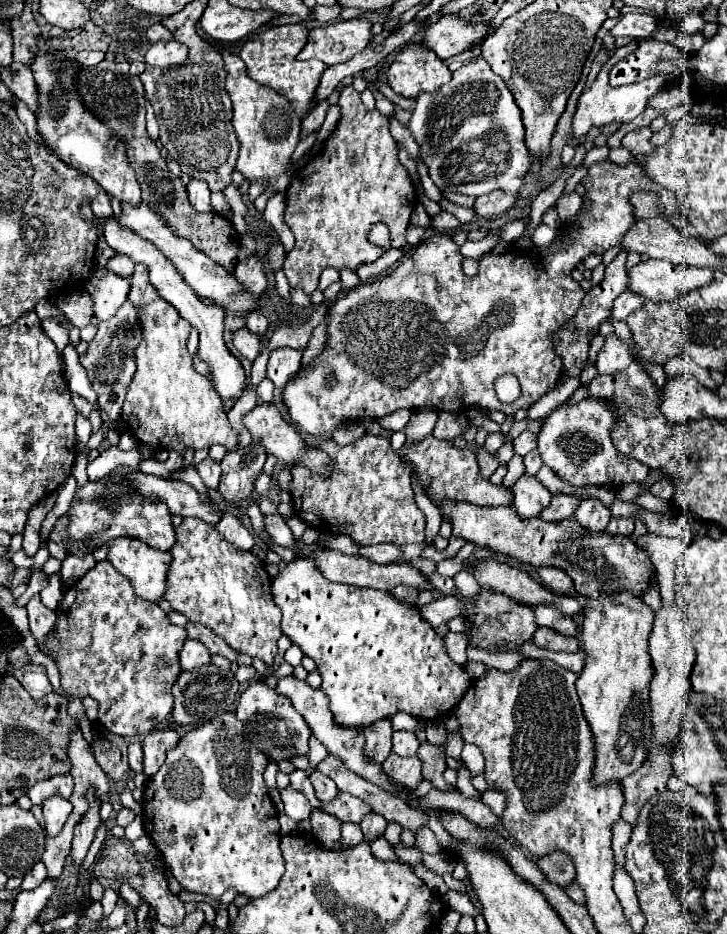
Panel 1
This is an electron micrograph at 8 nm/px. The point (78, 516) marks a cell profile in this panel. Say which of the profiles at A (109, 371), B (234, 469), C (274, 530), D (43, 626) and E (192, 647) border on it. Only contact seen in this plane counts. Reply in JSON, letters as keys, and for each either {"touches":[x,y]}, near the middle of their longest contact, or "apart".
{"A":"apart","B":"apart","C":"apart","D":"apart","E":"apart"}

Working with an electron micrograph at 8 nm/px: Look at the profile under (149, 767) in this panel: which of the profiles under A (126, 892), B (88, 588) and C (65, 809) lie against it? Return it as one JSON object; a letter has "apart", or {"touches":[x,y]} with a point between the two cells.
{"A":"apart","B":{"touches":[150,732]},"C":"apart"}

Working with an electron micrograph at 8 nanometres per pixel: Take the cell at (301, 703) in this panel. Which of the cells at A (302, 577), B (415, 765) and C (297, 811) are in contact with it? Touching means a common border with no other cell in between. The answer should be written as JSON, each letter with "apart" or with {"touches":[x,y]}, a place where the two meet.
{"A":{"touches":[332,712]},"B":{"touches":[394,780]},"C":"apart"}

